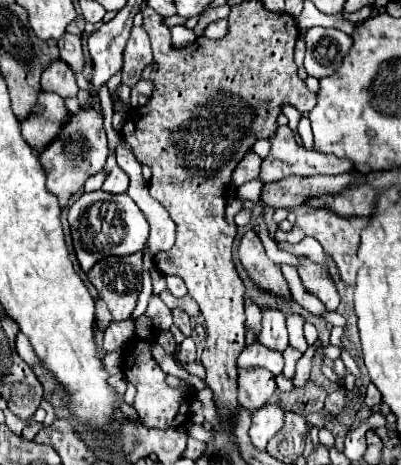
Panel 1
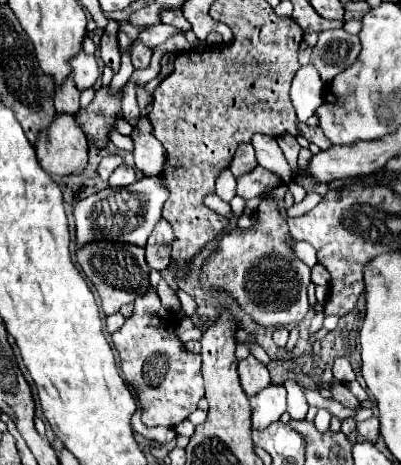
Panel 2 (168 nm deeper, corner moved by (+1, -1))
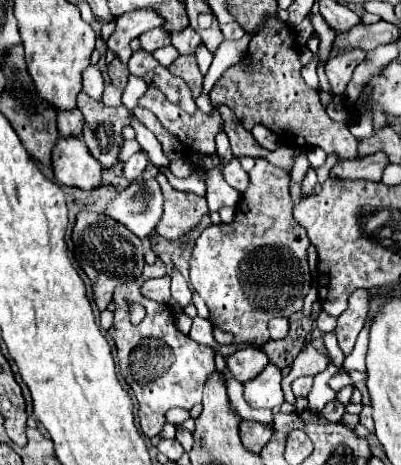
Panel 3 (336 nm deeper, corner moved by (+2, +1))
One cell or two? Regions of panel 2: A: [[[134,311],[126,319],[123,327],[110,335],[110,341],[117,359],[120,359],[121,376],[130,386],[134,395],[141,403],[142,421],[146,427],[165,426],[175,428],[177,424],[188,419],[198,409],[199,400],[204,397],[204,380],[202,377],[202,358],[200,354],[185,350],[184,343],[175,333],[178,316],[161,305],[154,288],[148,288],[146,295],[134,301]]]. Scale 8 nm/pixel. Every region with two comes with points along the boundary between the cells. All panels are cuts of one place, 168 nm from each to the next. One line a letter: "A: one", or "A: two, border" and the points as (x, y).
A: one

